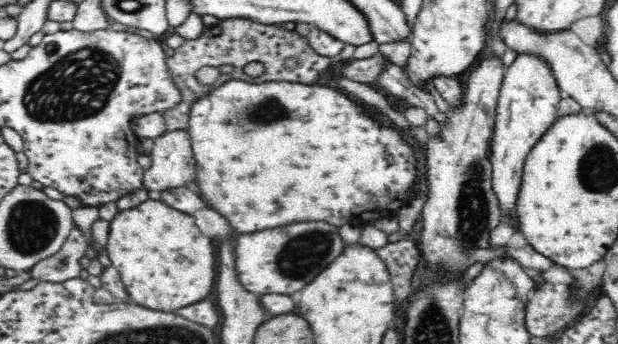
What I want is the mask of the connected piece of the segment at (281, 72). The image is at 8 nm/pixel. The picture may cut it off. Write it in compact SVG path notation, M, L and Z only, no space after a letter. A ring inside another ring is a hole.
M246 18L218 20L214 25L206 27L198 39L184 40L182 46L174 51L174 56L167 58L168 70L183 98L178 106L163 114L167 131L187 131L192 105L206 95L206 86L195 80L199 69L231 65L234 67L232 73L222 75L222 81L218 85L236 79L246 79L250 83L252 77L244 75L243 70L252 62L264 64L264 73L260 75L262 83L282 81L317 84L318 79L330 75L332 67L332 58L319 57L308 45L307 39L301 38L295 30L286 30L278 24L266 25Z

